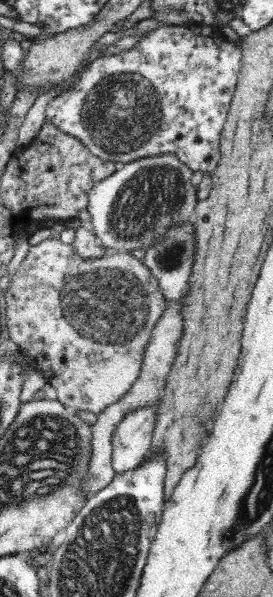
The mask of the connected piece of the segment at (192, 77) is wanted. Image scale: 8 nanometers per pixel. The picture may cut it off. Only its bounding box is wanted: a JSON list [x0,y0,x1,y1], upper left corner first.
[45,23,242,176]

